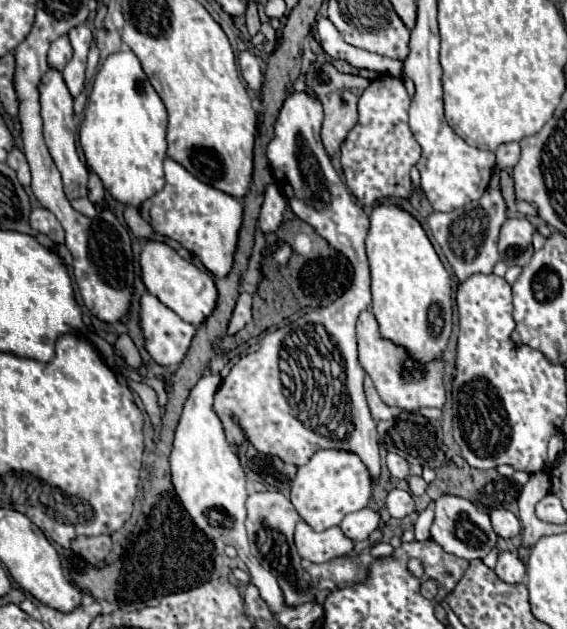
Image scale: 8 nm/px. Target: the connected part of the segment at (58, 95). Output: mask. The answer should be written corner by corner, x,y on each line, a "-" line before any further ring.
48,70
40,82
40,104
42,104
42,120
44,120
44,140
50,156
62,174
64,192
68,200
87,196
88,168
82,164
78,152
76,152
77,123
72,110
72,96
62,80
62,74
58,70

